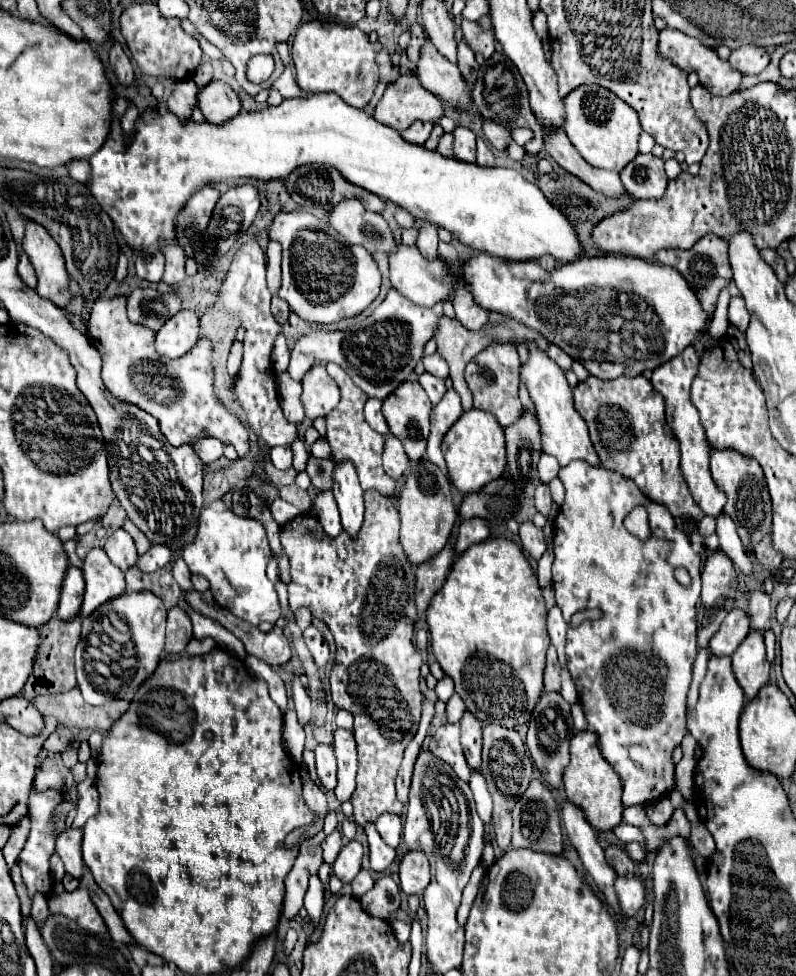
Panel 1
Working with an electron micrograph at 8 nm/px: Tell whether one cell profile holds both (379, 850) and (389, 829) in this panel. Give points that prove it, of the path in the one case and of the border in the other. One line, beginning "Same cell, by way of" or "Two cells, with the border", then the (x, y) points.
Two cells, with the border (375, 824), (376, 829), (380, 834), (380, 837), (386, 842), (386, 845), (396, 848)

